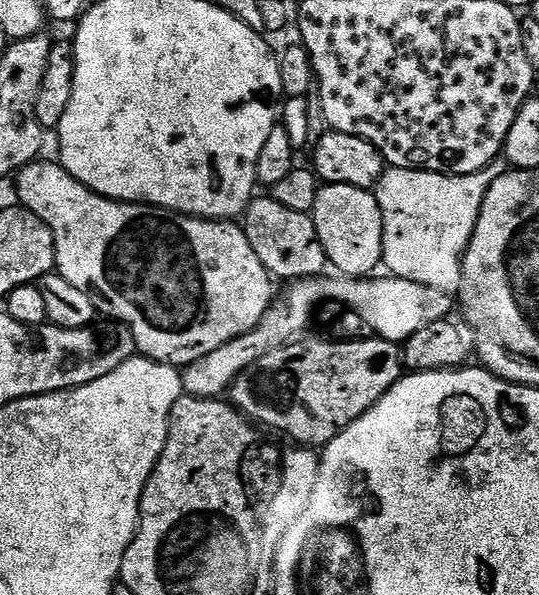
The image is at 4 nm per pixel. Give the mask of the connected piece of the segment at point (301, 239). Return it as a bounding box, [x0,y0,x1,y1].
[242,195,329,283]

